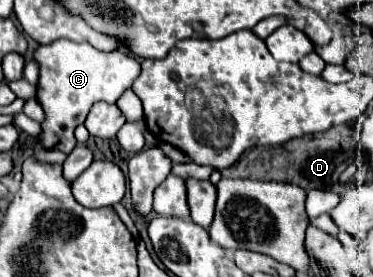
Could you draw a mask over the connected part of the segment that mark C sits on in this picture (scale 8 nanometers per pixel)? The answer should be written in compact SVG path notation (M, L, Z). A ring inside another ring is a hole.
M67 39L39 45L33 59L39 65L37 101L45 111L45 121L41 123L41 133L37 137L29 135L27 141L21 143L21 151L33 149L39 143L45 149L57 149L69 155L77 145L73 131L85 121L93 103L115 103L123 95L123 91L133 85L141 71L141 63L119 49L105 53L91 47L89 43L73 43Z

